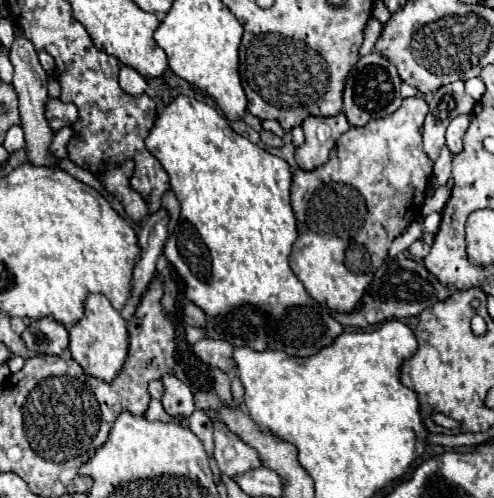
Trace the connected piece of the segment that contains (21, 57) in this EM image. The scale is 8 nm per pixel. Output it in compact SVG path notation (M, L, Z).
M17 36L11 44L11 64L15 68L15 76L13 76L13 88L19 96L19 114L21 114L21 124L25 130L25 142L27 142L27 160L35 166L55 166L55 158L49 152L49 144L53 138L51 128L47 126L45 120L45 102L47 102L47 74L43 70L43 66L39 64L37 58L37 50L35 46L25 38L25 36Z

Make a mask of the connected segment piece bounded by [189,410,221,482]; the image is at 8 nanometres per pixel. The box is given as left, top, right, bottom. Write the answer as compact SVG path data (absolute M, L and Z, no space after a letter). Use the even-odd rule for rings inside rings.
M195 410L191 416L189 416L189 428L191 432L203 442L207 454L209 454L209 460L211 460L211 470L215 474L215 482L221 482L219 478L219 470L217 470L217 464L213 460L213 422L211 418L203 412L203 410Z

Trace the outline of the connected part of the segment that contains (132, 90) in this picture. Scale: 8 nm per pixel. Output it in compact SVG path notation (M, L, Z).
M121 66L121 72L119 72L119 86L131 94L131 96L139 96L145 92L145 86L147 86L147 80L135 70L135 68L129 68L129 66Z

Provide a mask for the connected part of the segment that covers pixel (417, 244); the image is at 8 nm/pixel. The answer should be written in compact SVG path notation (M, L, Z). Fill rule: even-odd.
M415 240L411 246L409 246L409 254L415 258L415 260L423 260L427 254L429 254L429 246L423 242L423 240Z

